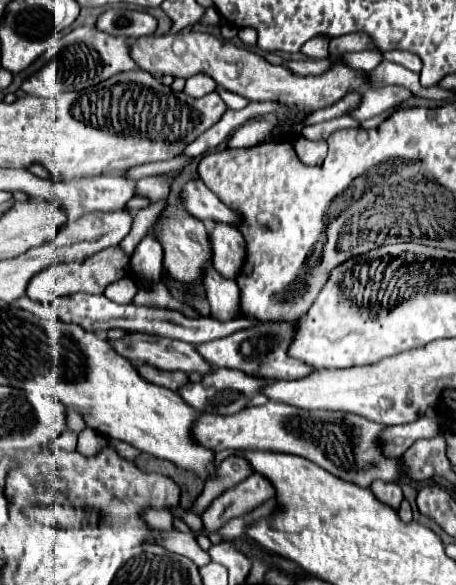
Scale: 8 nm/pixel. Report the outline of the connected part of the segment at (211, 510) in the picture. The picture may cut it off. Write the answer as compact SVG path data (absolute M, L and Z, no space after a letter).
M251 474L247 480L225 490L209 504L209 508L201 514L203 532L217 532L225 522L251 512L273 494L275 490L267 482L267 478L263 478L261 474Z

